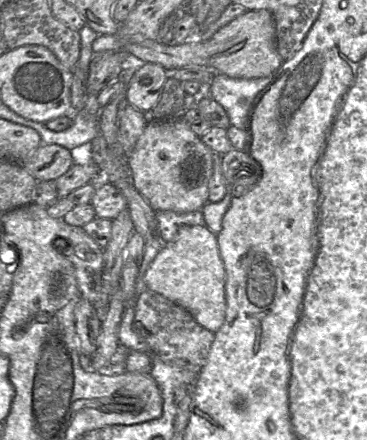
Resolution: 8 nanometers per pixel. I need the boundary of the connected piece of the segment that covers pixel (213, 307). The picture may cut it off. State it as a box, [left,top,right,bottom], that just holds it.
[144,226,226,333]

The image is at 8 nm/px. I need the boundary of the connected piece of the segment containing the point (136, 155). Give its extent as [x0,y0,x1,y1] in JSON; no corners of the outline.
[128,116,213,213]

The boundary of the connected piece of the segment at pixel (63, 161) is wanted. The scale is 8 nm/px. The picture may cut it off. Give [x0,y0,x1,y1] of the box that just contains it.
[22,144,73,181]

